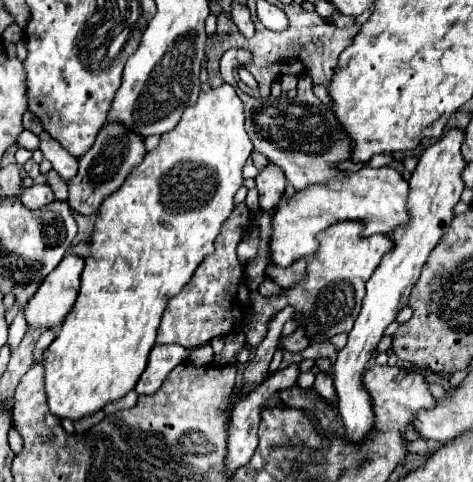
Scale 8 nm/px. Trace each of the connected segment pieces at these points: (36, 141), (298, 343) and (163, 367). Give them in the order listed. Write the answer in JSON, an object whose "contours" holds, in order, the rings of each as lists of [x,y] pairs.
{"contours":[[[[24,130],[24,132],[20,134],[20,138],[18,138],[18,146],[24,146],[24,148],[28,148],[28,150],[34,150],[34,148],[40,146],[40,138],[38,138],[34,132]]],[[[296,330],[292,336],[288,336],[288,338],[284,338],[284,340],[280,340],[280,348],[284,348],[284,350],[288,350],[288,352],[302,352],[304,348],[308,348],[308,344],[310,344],[310,340],[308,340],[308,336],[304,334],[304,330]]],[[[156,344],[150,352],[150,358],[148,358],[148,366],[144,370],[144,374],[140,376],[138,384],[136,384],[136,394],[138,396],[150,396],[154,394],[162,382],[166,380],[166,376],[178,366],[182,364],[184,360],[188,360],[188,352],[178,346],[178,344],[170,344],[170,346],[164,346],[164,344]]]]}

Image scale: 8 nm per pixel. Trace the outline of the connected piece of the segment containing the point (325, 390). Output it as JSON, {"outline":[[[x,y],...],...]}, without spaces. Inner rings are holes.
{"outline":[[[319,372],[316,375],[314,388],[326,398],[326,400],[334,400],[334,386],[332,386],[332,376],[324,372]]]}

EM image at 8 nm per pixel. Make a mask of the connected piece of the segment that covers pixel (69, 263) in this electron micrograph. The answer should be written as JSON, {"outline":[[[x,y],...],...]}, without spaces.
{"outline":[[[66,254],[58,268],[46,276],[38,292],[26,306],[26,320],[30,326],[38,328],[56,328],[62,324],[66,314],[76,302],[80,288],[84,258],[76,254]]]}

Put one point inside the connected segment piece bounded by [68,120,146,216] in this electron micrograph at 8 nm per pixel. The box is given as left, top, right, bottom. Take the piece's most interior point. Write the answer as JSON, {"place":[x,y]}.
{"place":[102,168]}

